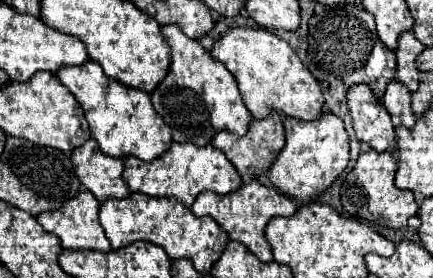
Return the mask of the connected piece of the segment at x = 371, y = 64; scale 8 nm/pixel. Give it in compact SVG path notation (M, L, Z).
M378 38L376 48L372 50L372 56L370 56L370 60L366 62L366 72L368 72L368 76L378 78L378 76L382 74L384 66L386 66L386 46L384 46L384 44L380 42L380 38Z

